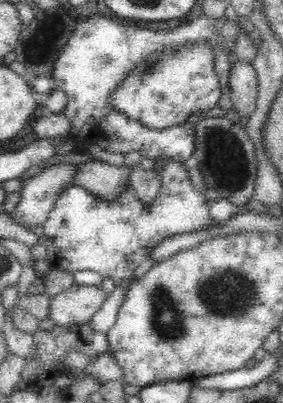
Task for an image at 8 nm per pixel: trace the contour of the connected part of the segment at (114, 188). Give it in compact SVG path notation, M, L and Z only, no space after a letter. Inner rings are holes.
M89 159L77 164L77 172L73 176L73 184L85 188L103 201L116 200L129 184L129 172L133 167L114 166L107 161Z

